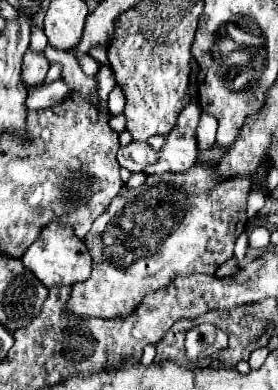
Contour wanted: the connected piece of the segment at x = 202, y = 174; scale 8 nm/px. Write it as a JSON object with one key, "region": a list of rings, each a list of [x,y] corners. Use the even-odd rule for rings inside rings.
{"region":[[[212,162],[208,166],[196,164],[182,174],[154,174],[148,176],[146,182],[134,190],[122,186],[118,196],[94,220],[90,232],[84,238],[84,244],[92,256],[92,276],[90,280],[72,286],[72,298],[68,302],[68,310],[72,314],[82,318],[130,316],[138,308],[146,292],[168,286],[174,276],[214,274],[218,266],[226,264],[232,258],[236,228],[240,236],[248,226],[246,198],[250,192],[250,178],[230,178],[230,182],[218,182],[218,186],[210,186],[210,166]],[[150,238],[158,238],[158,242],[152,244]]]}

